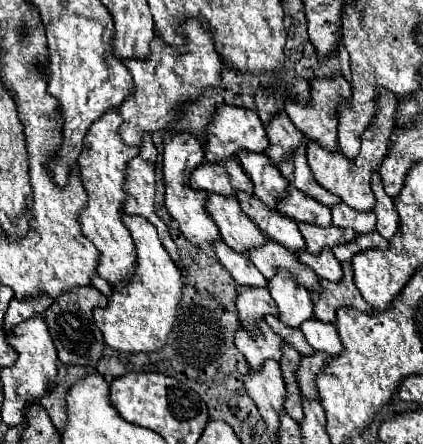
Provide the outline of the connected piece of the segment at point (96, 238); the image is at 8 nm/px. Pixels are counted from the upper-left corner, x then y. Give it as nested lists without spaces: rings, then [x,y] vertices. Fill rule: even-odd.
[[[110,108],[108,112],[104,112],[86,132],[82,154],[78,158],[82,172],[82,186],[88,194],[88,202],[80,210],[80,230],[92,244],[96,244],[100,252],[98,274],[110,284],[118,284],[120,280],[126,280],[126,276],[130,276],[130,272],[136,266],[136,258],[134,258],[136,248],[128,228],[120,220],[120,214],[124,210],[124,198],[126,198],[122,190],[124,168],[138,154],[138,148],[128,146],[120,140],[118,134],[120,124],[122,124],[120,108]]]

